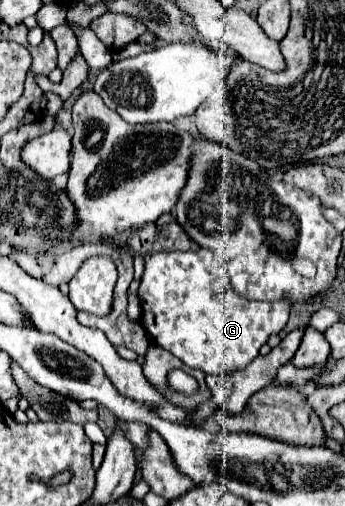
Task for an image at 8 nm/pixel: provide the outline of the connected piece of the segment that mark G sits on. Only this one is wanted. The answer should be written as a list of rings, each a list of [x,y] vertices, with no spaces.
[[[205,248],[197,252],[159,252],[149,256],[145,260],[145,272],[139,284],[139,302],[141,324],[145,326],[151,342],[169,350],[187,366],[199,368],[207,374],[229,374],[235,370],[245,370],[245,366],[259,354],[259,348],[267,342],[269,334],[283,330],[289,318],[287,300],[261,302],[235,294],[227,278],[225,260]]]

